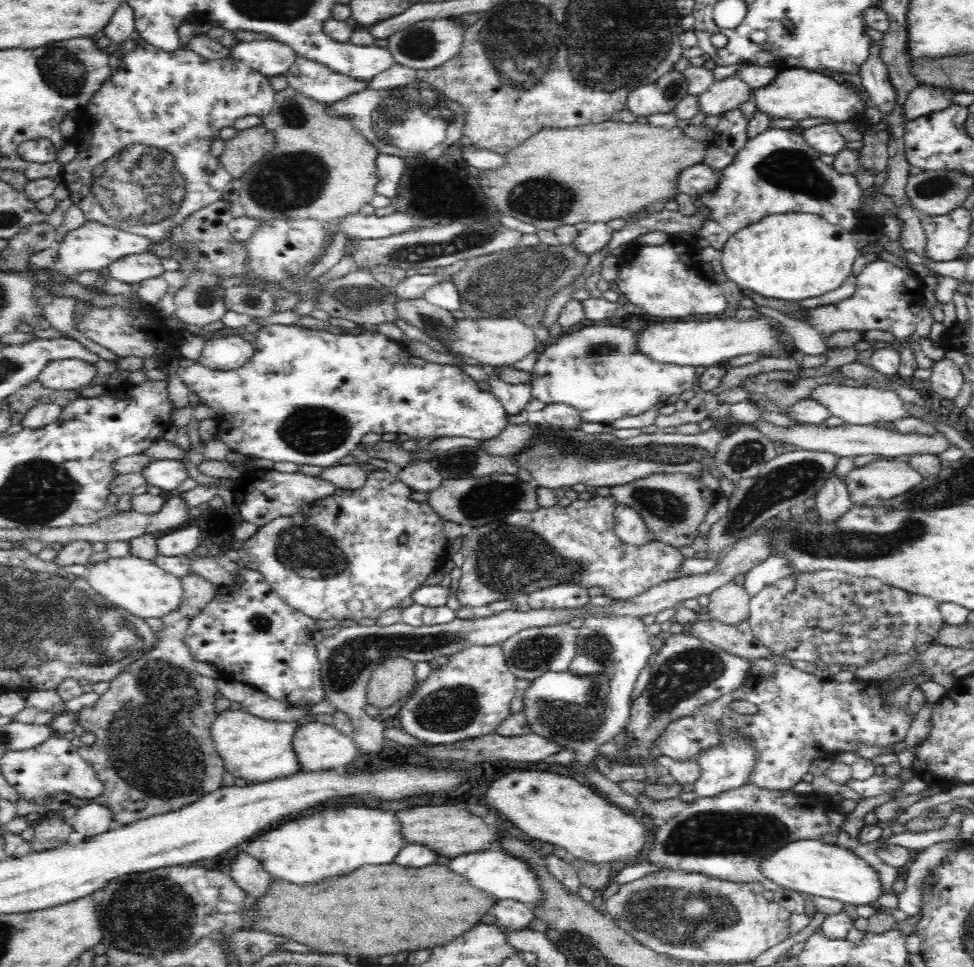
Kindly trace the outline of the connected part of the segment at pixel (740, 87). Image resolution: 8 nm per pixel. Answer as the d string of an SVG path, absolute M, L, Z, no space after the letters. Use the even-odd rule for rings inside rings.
M730 76L713 82L706 92L697 96L699 111L705 116L720 116L751 100L751 93L752 89L740 80L740 77Z

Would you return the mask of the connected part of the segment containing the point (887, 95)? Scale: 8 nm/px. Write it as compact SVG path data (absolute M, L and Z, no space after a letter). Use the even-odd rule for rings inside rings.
M873 40L870 43L869 56L860 70L862 86L870 94L870 105L876 106L882 114L888 114L895 106L895 93L889 80L888 68L882 61L881 46Z

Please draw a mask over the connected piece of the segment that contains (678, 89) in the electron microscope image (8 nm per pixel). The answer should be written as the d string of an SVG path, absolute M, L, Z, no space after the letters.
M668 72L655 83L636 88L624 104L634 116L673 112L674 107L687 95L685 78L680 72Z

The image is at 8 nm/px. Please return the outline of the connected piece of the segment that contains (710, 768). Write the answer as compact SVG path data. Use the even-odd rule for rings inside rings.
M716 724L720 742L716 746L698 752L698 767L700 777L694 782L694 791L698 798L720 795L721 793L741 788L744 784L750 784L750 773L758 762L757 750L753 742L745 732L723 728Z

